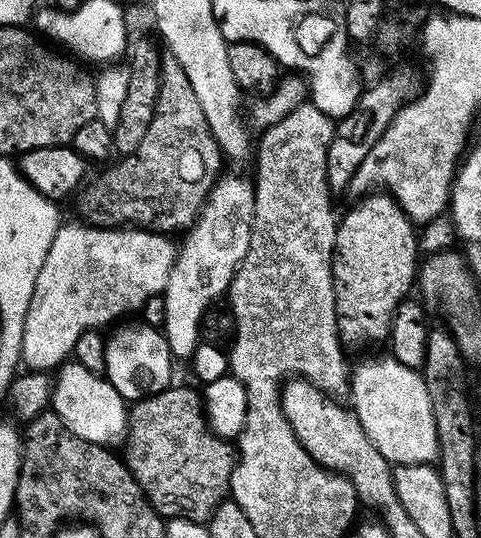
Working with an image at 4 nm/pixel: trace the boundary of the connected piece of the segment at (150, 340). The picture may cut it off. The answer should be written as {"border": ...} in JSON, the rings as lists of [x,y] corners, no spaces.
{"border":[[[136,321],[131,327],[122,327],[106,339],[106,374],[111,383],[127,401],[146,399],[171,386],[170,363],[172,356],[165,334],[157,327]]]}

